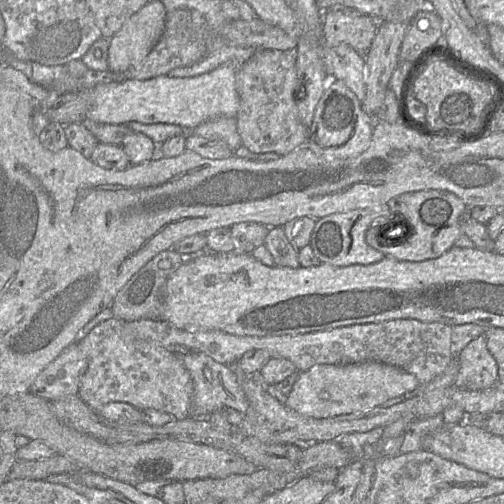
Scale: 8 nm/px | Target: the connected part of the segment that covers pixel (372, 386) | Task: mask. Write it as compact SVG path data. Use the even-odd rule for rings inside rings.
M379 362L320 364L299 373L284 404L301 415L328 418L373 409L419 387L415 375Z

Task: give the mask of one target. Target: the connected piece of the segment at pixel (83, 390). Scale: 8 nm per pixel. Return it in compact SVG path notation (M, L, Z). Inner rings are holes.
M113 317L77 340L88 358L77 395L94 411L110 402L124 402L140 411L155 409L178 420L190 417L193 380L182 360L153 341L123 331L126 323Z

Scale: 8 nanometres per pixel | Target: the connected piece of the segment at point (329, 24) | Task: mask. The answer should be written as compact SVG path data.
M348 8L323 11L322 42L328 46L346 44L365 54L376 35L378 20Z

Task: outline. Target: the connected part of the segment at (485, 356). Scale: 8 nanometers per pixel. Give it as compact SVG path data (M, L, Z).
M483 335L469 342L456 358L459 370L454 383L455 387L485 390L497 385L497 363L489 352Z

